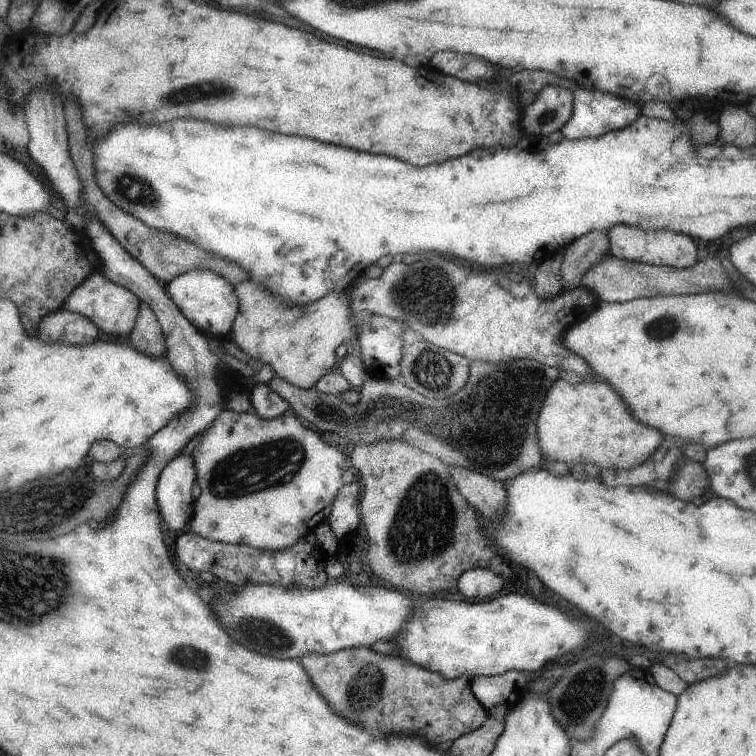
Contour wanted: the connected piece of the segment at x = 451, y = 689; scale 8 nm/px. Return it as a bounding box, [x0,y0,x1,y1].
[299,646,488,746]

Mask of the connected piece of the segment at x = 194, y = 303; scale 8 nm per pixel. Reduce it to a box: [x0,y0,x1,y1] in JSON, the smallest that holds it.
[167,268,240,341]

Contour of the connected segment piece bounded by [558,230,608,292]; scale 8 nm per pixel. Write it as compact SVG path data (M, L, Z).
M592 230L575 238L567 245L560 264L561 288L573 290L581 285L581 278L608 254L607 231Z

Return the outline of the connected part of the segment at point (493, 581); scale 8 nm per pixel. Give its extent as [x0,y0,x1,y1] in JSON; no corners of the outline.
[457,567,503,600]

